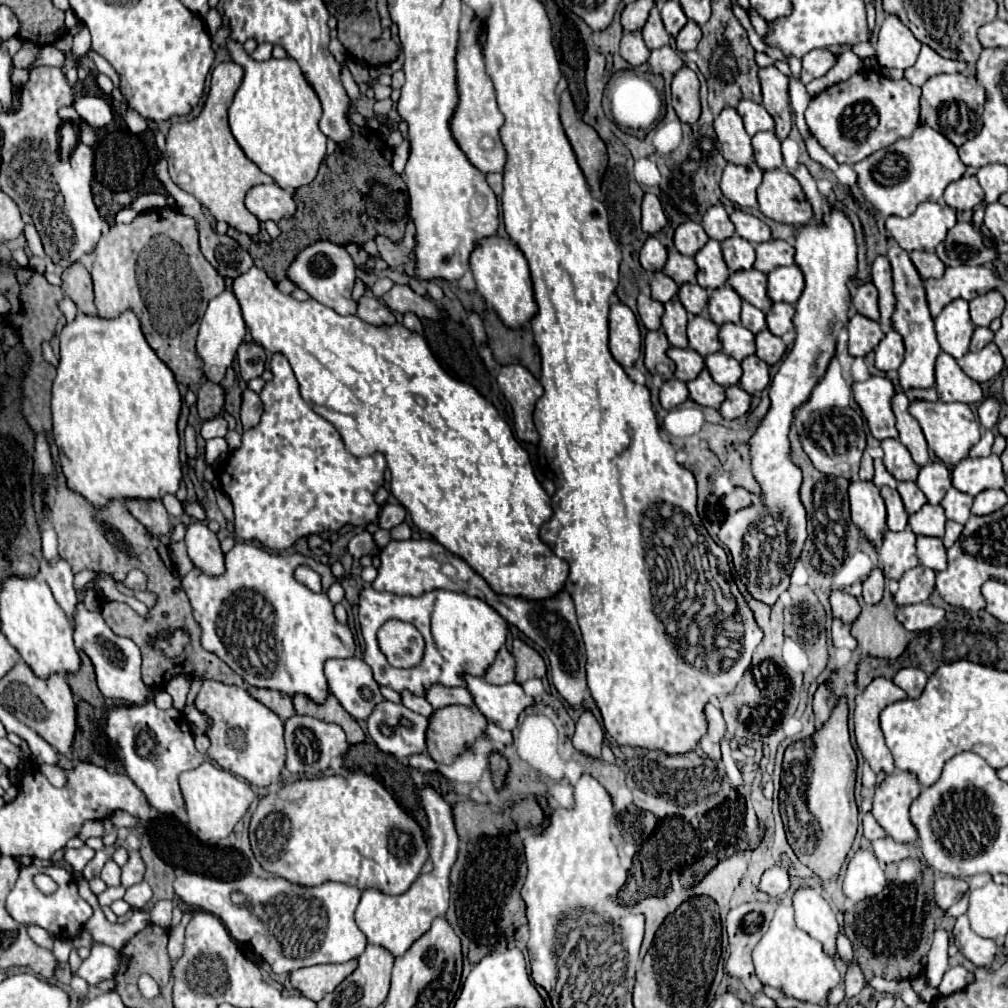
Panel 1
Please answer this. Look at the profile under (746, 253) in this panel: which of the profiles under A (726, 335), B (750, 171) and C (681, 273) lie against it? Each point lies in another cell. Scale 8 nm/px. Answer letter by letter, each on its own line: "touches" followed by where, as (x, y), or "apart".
A: apart
B: apart
C: apart

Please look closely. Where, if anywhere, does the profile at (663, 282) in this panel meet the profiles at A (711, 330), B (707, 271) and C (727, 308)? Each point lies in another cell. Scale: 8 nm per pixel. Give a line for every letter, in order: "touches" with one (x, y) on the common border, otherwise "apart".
A: apart
B: apart
C: apart

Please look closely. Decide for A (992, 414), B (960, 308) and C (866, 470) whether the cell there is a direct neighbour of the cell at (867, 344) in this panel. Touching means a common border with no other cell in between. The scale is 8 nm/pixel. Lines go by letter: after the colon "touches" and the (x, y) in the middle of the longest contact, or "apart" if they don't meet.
A: apart
B: apart
C: apart

